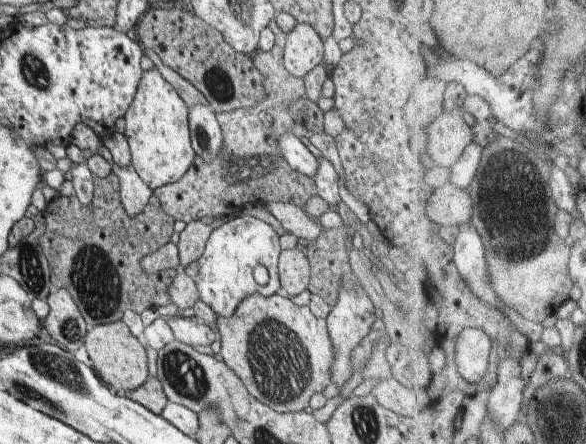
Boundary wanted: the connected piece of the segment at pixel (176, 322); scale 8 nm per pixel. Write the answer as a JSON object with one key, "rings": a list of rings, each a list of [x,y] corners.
{"rings":[[[180,313],[179,317],[171,317],[167,323],[169,328],[172,330],[174,340],[185,343],[189,346],[211,346],[211,344],[217,339],[217,335],[215,335],[215,333],[208,327],[208,325],[205,325],[202,321],[197,322],[195,318],[191,319],[182,317]]]}

